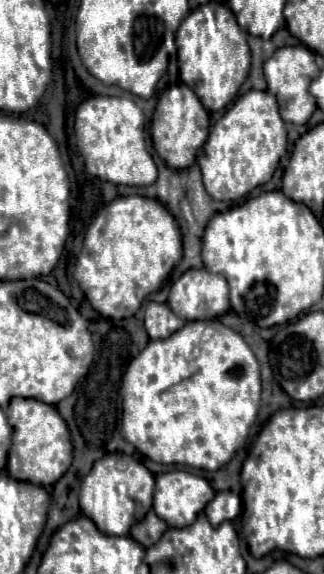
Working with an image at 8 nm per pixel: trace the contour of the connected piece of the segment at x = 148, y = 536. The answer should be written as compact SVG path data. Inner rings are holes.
M152 510L144 516L144 520L140 520L138 524L134 524L130 528L130 536L134 540L138 540L140 544L144 544L144 548L148 548L148 544L154 544L156 540L160 540L160 536L166 532L166 522L160 520Z

